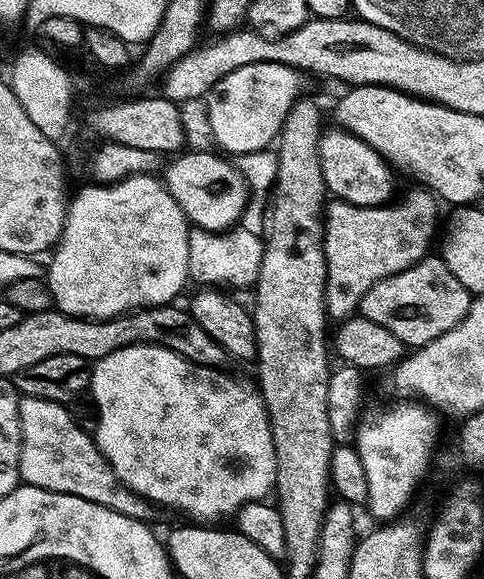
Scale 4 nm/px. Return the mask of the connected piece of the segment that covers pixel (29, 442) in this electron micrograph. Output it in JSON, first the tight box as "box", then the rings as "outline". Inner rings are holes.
{"box":[18,396,151,520],"outline":[[[21,396],[18,400],[18,423],[22,434],[18,473],[25,486],[84,497],[84,501],[104,505],[121,515],[149,520],[151,504],[119,484],[110,463],[98,451],[93,434],[75,422],[67,404]]]}

